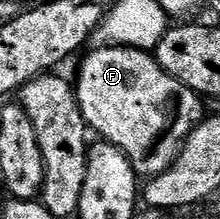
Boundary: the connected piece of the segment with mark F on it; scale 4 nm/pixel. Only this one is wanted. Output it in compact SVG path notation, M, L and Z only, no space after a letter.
M99 44L96 47L96 50L88 49L82 55L84 58L79 66L79 79L73 82L83 119L94 133L95 130L99 133L98 137L102 141L113 144L122 152L136 175L144 179L153 178L175 162L183 150L183 141L191 135L192 128L203 121L204 99L181 84L181 80L169 76L169 72L161 68L154 53L137 50L134 46Z

